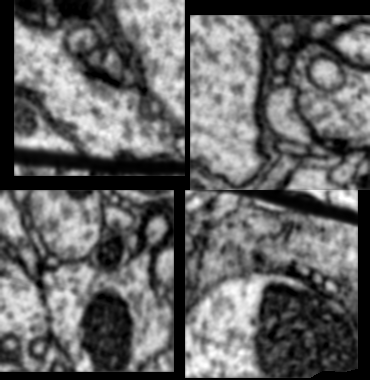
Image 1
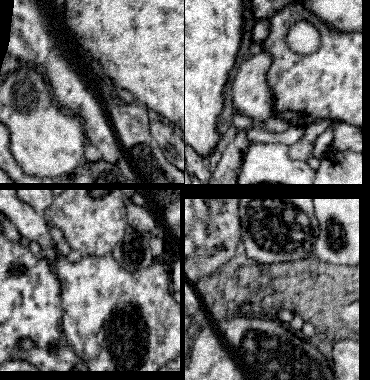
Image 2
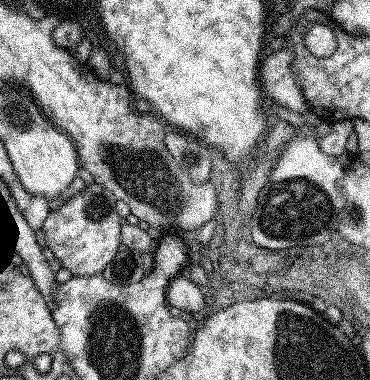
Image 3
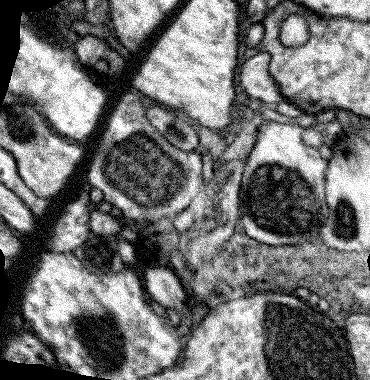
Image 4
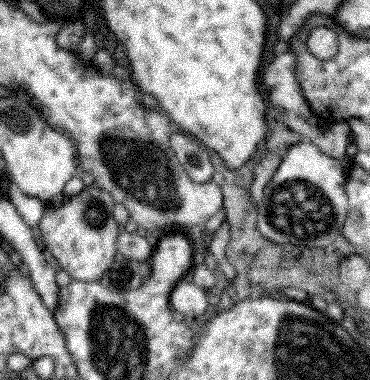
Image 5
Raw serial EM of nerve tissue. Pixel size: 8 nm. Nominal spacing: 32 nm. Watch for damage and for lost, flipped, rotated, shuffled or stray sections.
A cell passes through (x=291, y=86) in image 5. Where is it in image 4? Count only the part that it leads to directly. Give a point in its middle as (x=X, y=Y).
(x=255, y=82)

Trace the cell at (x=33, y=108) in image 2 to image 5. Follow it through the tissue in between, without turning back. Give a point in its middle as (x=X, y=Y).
(x=40, y=161)

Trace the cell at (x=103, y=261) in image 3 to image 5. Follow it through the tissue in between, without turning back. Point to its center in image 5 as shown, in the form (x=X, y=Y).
(x=82, y=234)

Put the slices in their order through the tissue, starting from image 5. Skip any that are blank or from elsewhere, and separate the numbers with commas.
5, 3, 1, 2, 4

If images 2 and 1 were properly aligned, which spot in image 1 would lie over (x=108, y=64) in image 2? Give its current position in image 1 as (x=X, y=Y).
(x=146, y=62)

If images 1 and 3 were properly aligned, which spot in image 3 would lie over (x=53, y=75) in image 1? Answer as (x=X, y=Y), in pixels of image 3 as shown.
(x=42, y=67)

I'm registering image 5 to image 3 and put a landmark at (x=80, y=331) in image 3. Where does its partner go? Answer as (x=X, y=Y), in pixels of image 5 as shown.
(x=83, y=334)

